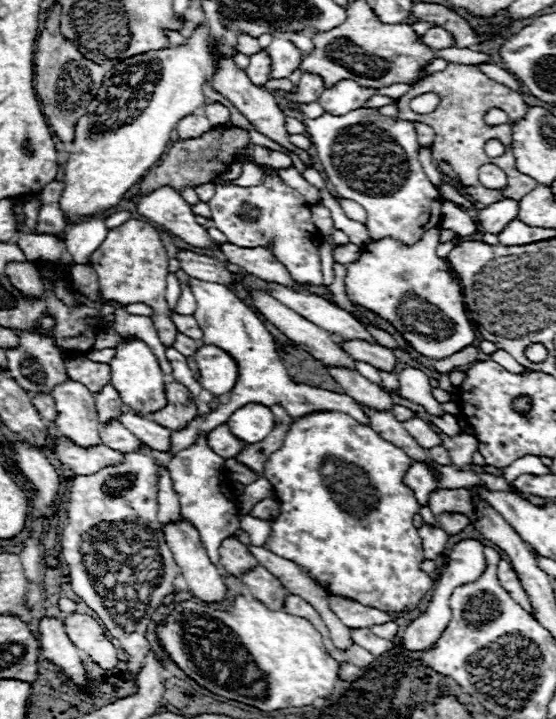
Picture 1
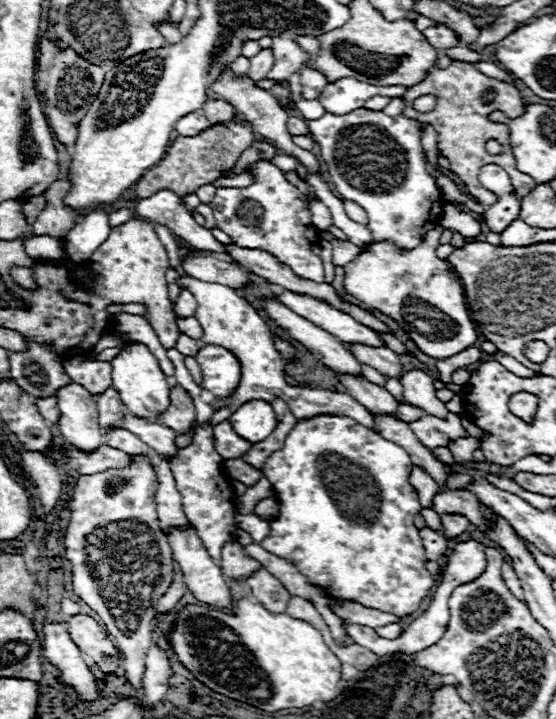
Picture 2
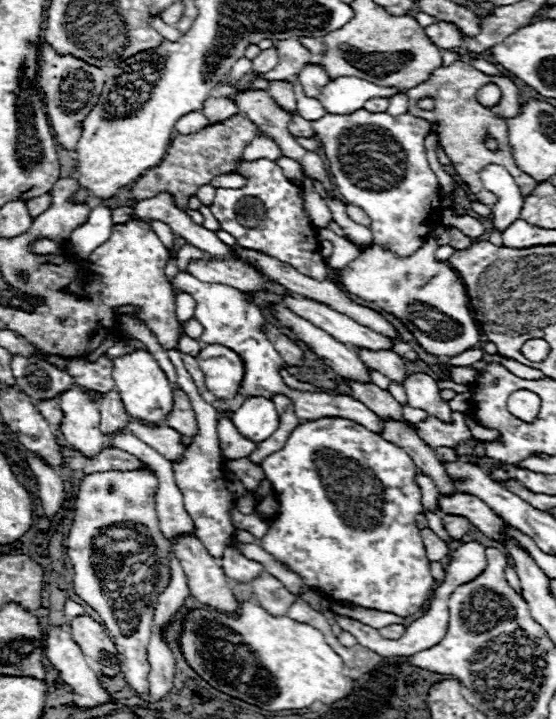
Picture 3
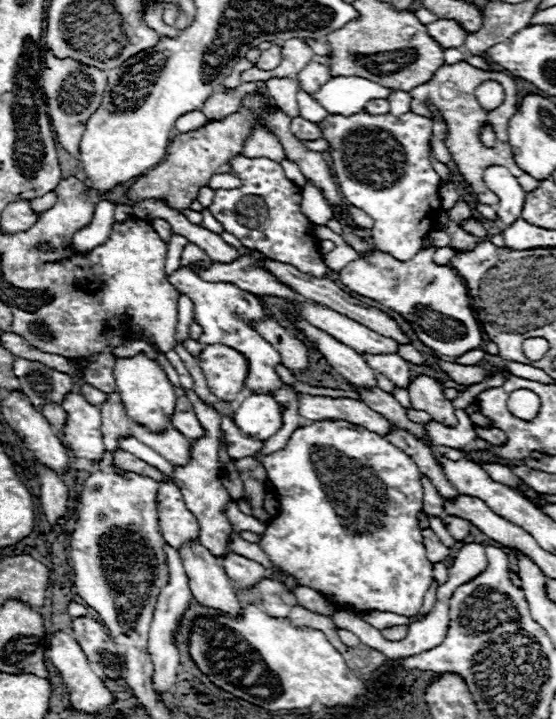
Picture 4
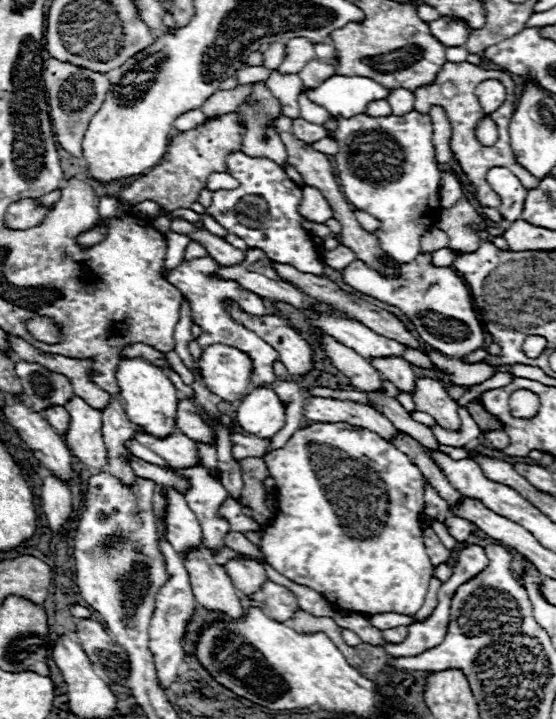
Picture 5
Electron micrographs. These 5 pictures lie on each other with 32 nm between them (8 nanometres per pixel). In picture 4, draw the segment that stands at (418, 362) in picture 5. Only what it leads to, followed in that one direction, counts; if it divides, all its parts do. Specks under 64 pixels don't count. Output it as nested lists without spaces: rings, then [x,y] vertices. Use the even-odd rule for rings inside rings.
[[[399,344],[398,355],[410,363],[429,366],[423,355],[410,344]]]

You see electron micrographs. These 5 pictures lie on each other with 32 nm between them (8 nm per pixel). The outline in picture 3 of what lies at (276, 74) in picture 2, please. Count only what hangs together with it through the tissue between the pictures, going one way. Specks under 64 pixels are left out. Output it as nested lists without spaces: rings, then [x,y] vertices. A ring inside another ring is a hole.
[[[288,38],[288,40],[278,40],[274,42],[274,46],[278,48],[278,56],[280,62],[274,70],[270,70],[265,74],[257,76],[256,73],[250,72],[243,76],[242,81],[252,82],[255,79],[263,78],[266,80],[290,80],[292,76],[296,76],[312,58],[310,50],[304,48],[298,40]]]

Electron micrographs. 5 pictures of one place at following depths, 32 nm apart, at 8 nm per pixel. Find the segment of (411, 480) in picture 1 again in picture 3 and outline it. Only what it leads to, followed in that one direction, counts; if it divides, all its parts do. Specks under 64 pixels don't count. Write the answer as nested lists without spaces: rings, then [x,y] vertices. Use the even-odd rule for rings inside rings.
[[[418,474],[416,482],[418,482],[420,490],[422,490],[422,506],[424,506],[424,510],[440,514],[440,508],[438,508],[438,496],[440,496],[440,492],[434,486],[434,482],[428,476],[424,476],[424,474]]]

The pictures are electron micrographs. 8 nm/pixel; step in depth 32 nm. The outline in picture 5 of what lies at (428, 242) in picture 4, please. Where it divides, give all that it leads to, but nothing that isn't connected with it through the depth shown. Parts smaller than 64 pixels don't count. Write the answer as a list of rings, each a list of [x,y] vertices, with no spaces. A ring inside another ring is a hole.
[[[438,228],[426,231],[420,240],[420,252],[436,252],[446,246],[448,246],[448,236]]]

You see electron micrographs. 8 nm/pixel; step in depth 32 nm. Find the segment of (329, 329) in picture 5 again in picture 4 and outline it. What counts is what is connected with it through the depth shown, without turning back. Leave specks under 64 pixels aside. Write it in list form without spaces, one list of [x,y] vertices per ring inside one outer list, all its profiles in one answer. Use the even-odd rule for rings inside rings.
[[[300,302],[294,306],[310,324],[316,328],[322,328],[326,334],[334,336],[342,344],[354,348],[358,354],[380,354],[380,352],[396,352],[398,354],[398,342],[386,336],[380,336],[372,332],[370,328],[358,324],[356,320],[350,320],[348,316],[342,316],[326,306],[312,304],[312,302]]]

